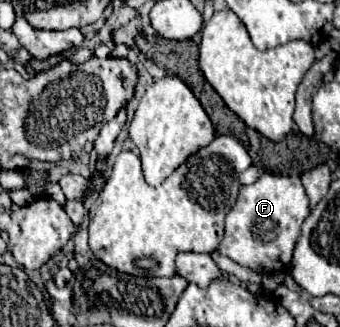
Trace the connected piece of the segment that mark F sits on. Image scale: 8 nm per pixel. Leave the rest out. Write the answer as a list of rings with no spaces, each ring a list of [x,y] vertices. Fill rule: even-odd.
[[[263,173],[253,185],[241,187],[235,205],[227,213],[225,235],[217,251],[241,267],[249,267],[261,275],[285,271],[291,263],[301,223],[309,211],[309,197],[297,175]]]

